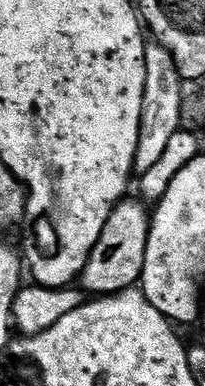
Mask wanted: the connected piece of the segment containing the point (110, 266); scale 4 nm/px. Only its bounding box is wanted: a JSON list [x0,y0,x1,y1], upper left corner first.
[80,200,152,296]

